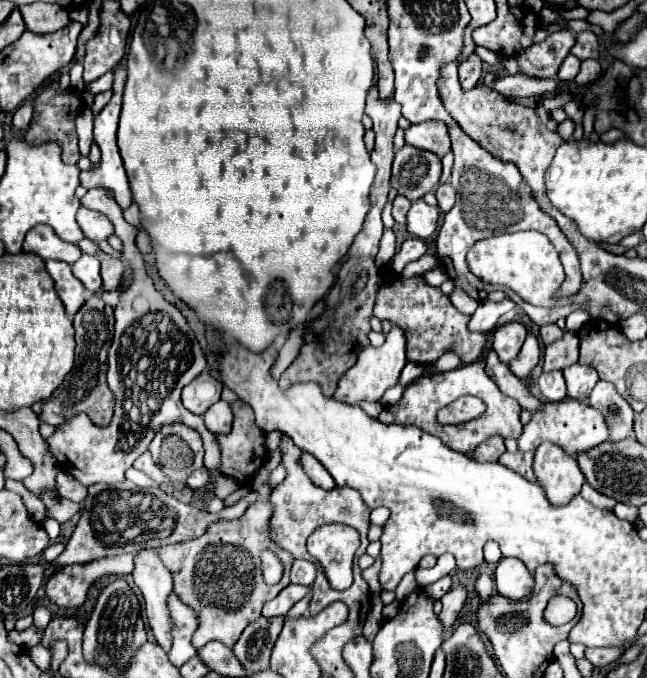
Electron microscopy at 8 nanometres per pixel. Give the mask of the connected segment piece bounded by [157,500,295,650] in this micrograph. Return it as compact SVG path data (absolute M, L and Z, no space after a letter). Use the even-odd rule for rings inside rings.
M255 500L241 518L237 520L219 520L215 524L211 524L207 528L207 532L201 538L193 538L187 542L179 542L179 544L171 544L165 548L157 548L157 554L161 556L163 564L169 568L169 572L173 574L173 590L179 596L179 600L187 606L191 606L197 614L199 614L199 628L193 636L193 646L195 650L201 650L207 642L217 640L223 642L225 646L233 648L235 642L239 640L241 632L245 630L247 624L251 624L257 616L261 616L261 608L267 600L275 598L285 586L289 586L289 572L291 572L291 564L293 564L293 556L282 549L271 538L269 538L269 520L273 516L273 502L271 500ZM259 550L269 550L277 552L277 556L283 560L285 564L285 572L279 584L275 584L273 588L265 586L261 580L261 560L259 560Z

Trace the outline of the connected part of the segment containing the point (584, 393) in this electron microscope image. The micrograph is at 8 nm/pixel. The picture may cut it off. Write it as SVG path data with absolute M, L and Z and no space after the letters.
M571 364L569 368L563 370L565 382L567 382L567 396L585 402L589 392L593 390L593 386L597 384L597 372L591 366L583 366L583 364Z

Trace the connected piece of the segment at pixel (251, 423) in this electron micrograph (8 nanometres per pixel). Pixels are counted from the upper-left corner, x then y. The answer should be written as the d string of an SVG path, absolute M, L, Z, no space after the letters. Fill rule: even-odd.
M235 400L231 404L231 410L235 414L233 430L229 434L217 434L217 444L221 448L221 474L237 480L239 486L247 486L253 482L257 470L263 466L267 458L267 446L265 446L265 432L255 424L253 410L243 400Z

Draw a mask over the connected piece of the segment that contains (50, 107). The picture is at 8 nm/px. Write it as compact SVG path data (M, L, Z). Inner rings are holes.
M51 82L49 86L45 86L41 90L41 94L35 96L33 100L35 104L35 114L31 120L31 126L25 132L27 142L35 142L35 144L43 144L49 140L55 140L61 144L63 148L63 162L67 164L77 164L79 160L79 148L77 148L77 130L75 130L75 118L85 110L85 100L81 96L81 92L77 92L75 88L63 90L59 86L59 82ZM39 98L39 100L37 100ZM39 104L39 108L37 108Z

